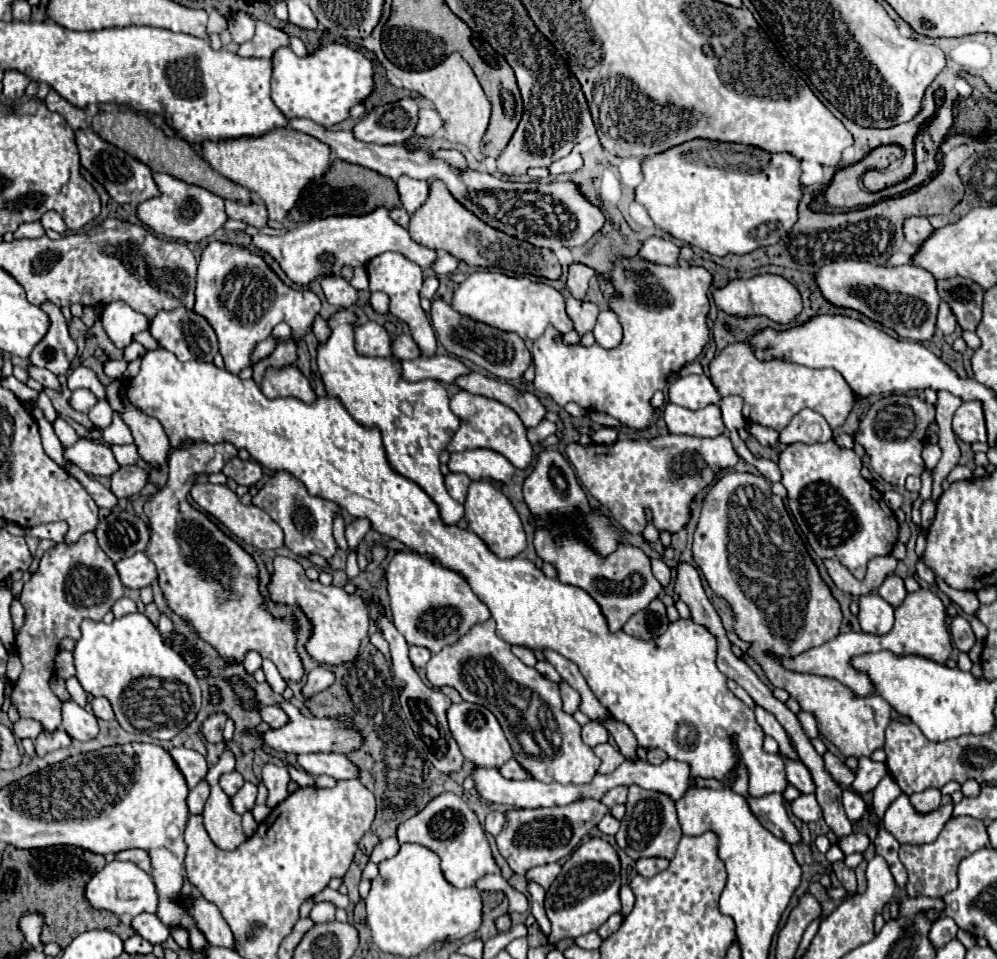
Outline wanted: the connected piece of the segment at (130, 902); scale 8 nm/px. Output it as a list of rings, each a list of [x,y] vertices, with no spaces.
[[[118,860],[106,864],[98,874],[92,876],[92,880],[86,884],[86,898],[94,908],[110,910],[116,916],[120,914],[138,916],[140,912],[156,912],[158,904],[158,894],[150,874],[140,870],[132,862],[118,862]]]

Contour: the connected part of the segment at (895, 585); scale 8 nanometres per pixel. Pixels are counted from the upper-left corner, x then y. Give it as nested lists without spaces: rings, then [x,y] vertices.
[[[888,574],[886,580],[884,580],[884,584],[880,586],[878,594],[880,594],[890,606],[898,608],[900,602],[906,598],[908,592],[906,592],[906,588],[904,588],[904,580],[902,580],[900,576],[896,576],[896,574]]]

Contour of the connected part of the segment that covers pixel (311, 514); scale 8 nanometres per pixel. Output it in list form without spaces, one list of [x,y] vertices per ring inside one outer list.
[[[288,472],[274,474],[260,492],[252,498],[252,504],[262,508],[282,530],[284,544],[300,558],[308,558],[310,554],[320,554],[324,558],[332,558],[338,550],[338,544],[332,536],[332,522],[340,508],[324,498],[314,498],[306,492],[306,486],[294,480]]]

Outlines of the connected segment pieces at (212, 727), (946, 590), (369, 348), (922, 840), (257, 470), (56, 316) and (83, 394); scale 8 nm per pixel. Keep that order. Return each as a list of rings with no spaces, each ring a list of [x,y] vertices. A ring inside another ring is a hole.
[[[214,714],[210,716],[204,724],[202,724],[202,736],[206,742],[210,744],[218,744],[222,740],[222,728],[226,724],[226,716],[224,714]]]
[[[936,578],[936,584],[944,594],[948,594],[948,598],[954,600],[966,614],[976,614],[976,610],[978,610],[978,606],[980,606],[980,602],[978,602],[978,598],[976,598],[976,594],[974,592],[962,592],[962,590],[955,590],[954,588],[950,588],[950,586],[946,586],[944,581],[941,578]]]
[[[366,322],[354,328],[356,350],[362,356],[390,356],[390,334],[376,322]]]
[[[900,794],[886,810],[884,828],[900,842],[900,844],[930,844],[938,838],[942,826],[950,820],[952,804],[940,806],[928,814],[920,814],[914,810],[906,794]]]
[[[232,458],[230,462],[226,462],[222,472],[228,478],[232,478],[236,484],[242,484],[242,486],[252,486],[262,478],[262,466],[254,460],[242,462],[240,458]]]
[[[44,302],[40,308],[50,316],[50,332],[44,336],[42,344],[34,348],[34,352],[30,354],[30,362],[54,374],[68,374],[70,364],[76,356],[76,344],[68,334],[66,320],[60,308],[52,302]]]
[[[80,388],[80,390],[74,390],[74,392],[72,392],[72,396],[70,396],[68,402],[70,402],[70,406],[72,406],[74,410],[88,414],[88,410],[98,402],[98,398],[96,398],[90,390]]]

